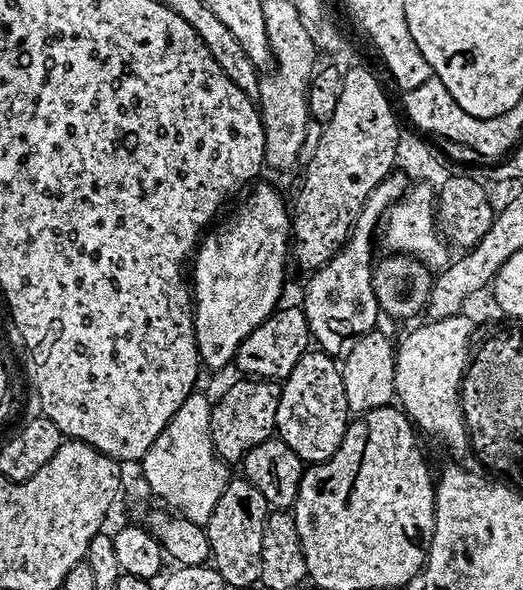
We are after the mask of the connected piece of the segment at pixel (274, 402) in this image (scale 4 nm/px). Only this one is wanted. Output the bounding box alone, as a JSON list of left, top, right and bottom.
[210,378,282,462]

